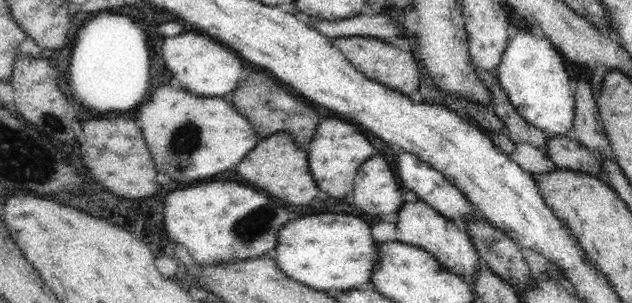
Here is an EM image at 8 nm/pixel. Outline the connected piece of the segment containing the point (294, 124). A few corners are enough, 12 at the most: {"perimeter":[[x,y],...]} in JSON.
{"perimeter":[[266,73],[234,90],[234,107],[258,135],[310,143],[322,117]]}

